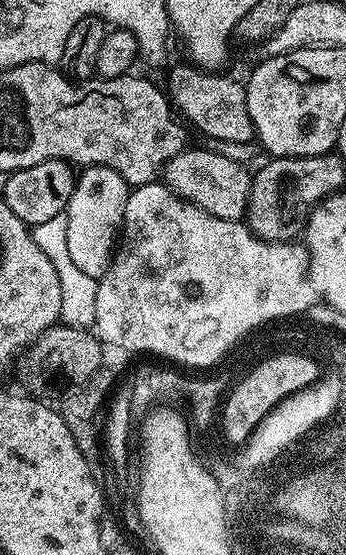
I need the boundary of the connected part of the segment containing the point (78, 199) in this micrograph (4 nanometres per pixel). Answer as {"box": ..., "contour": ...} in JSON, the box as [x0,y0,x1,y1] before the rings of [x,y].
{"box":[65,166,130,280],"contour":[[[107,166],[86,167],[76,177],[73,195],[65,211],[68,251],[73,264],[84,272],[85,276],[93,276],[98,280],[108,270],[119,231],[122,229],[125,204],[130,191],[124,178]]]}

